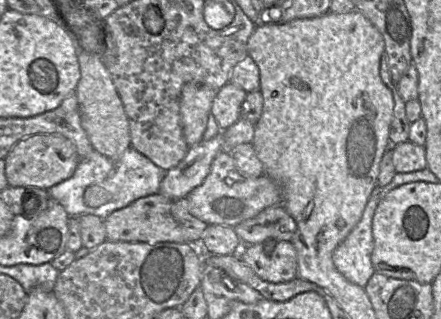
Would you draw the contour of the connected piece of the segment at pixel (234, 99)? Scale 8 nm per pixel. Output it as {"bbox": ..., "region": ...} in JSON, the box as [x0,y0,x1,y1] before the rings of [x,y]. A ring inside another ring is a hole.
{"bbox":[210,84,247,131],"region":[[[232,84],[224,85],[213,99],[210,113],[214,116],[221,131],[236,123],[241,117],[241,106],[247,93]]]}

